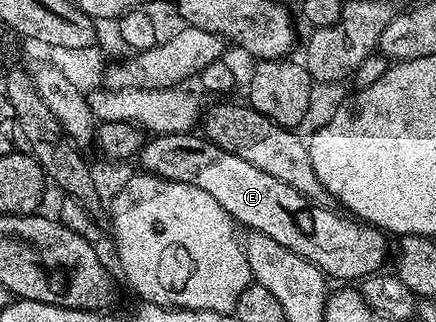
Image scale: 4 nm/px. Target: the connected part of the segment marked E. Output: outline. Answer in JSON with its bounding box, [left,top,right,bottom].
[138,134,389,281]

